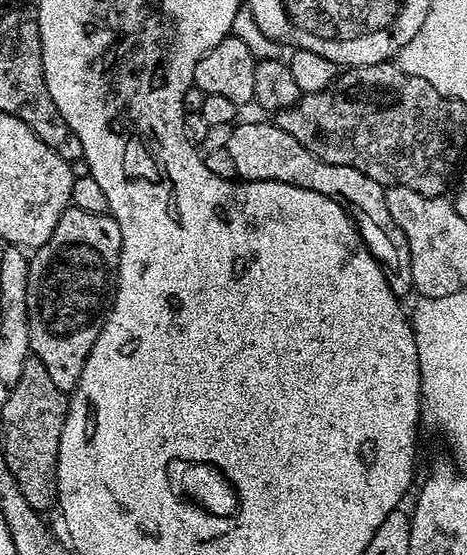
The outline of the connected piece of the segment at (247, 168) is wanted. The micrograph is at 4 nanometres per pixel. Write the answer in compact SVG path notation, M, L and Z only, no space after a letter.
M270 120L242 121L232 128L227 144L229 156L237 166L237 178L244 181L289 183L293 187L317 191L333 199L351 216L368 251L382 265L393 295L400 299L406 298L406 293L410 294L413 289L409 243L401 227L393 223L393 215L389 215L384 186L353 167L341 167L337 163L325 163L317 159L317 155L313 155L313 151L305 151L305 147L301 147L301 143L297 143L297 139L289 135L289 131L281 131L281 127Z

